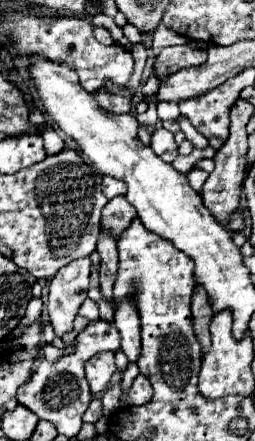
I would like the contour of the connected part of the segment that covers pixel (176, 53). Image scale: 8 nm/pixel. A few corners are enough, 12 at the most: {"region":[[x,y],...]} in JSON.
{"region":[[185,46],[163,48],[153,66],[157,78],[177,68],[199,66],[205,50]]}

